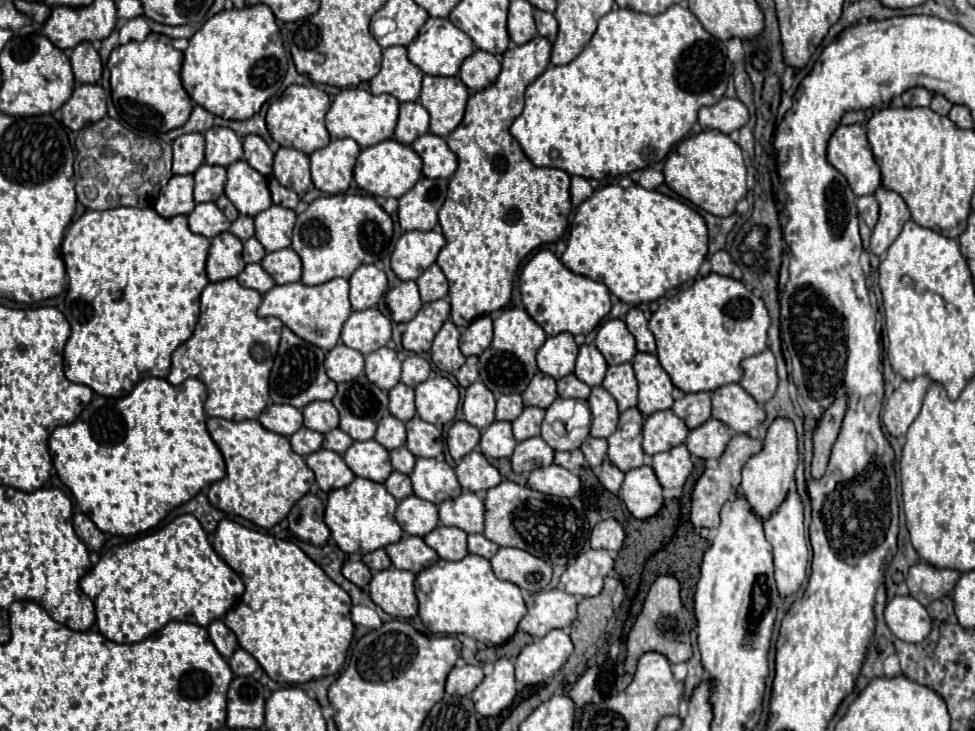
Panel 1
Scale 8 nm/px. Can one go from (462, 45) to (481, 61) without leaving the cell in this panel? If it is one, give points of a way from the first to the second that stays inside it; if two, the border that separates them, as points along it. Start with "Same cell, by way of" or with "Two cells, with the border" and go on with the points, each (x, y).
Two cells, with the border (459, 75), (460, 68), (462, 67), (464, 60), (466, 60), (466, 58), (469, 58), (475, 52), (476, 48)

